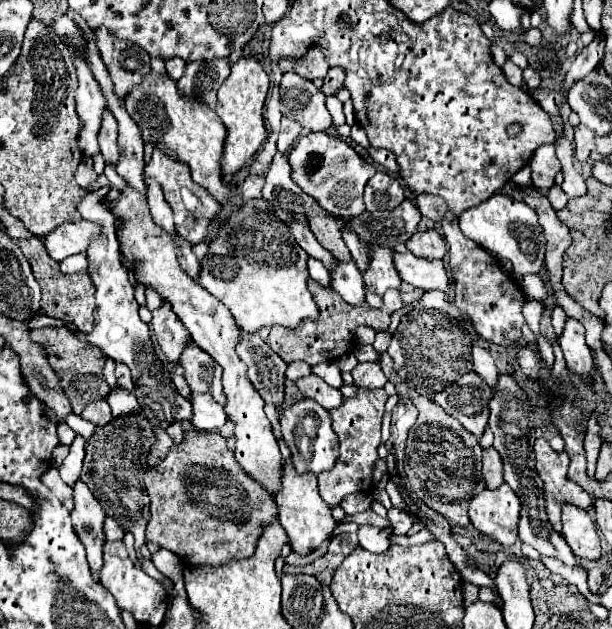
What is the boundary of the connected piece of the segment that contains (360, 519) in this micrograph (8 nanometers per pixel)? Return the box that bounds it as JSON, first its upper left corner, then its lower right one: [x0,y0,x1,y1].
[344,510,388,528]

